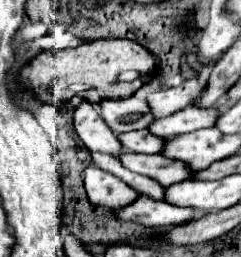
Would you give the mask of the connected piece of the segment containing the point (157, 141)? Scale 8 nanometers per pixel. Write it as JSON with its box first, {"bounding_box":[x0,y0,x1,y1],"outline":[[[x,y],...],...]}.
{"bounding_box":[117,129,163,153],"outline":[[[147,129],[121,133],[117,135],[117,139],[121,139],[125,151],[133,151],[133,153],[157,153],[163,149],[163,139],[151,135]]]}

